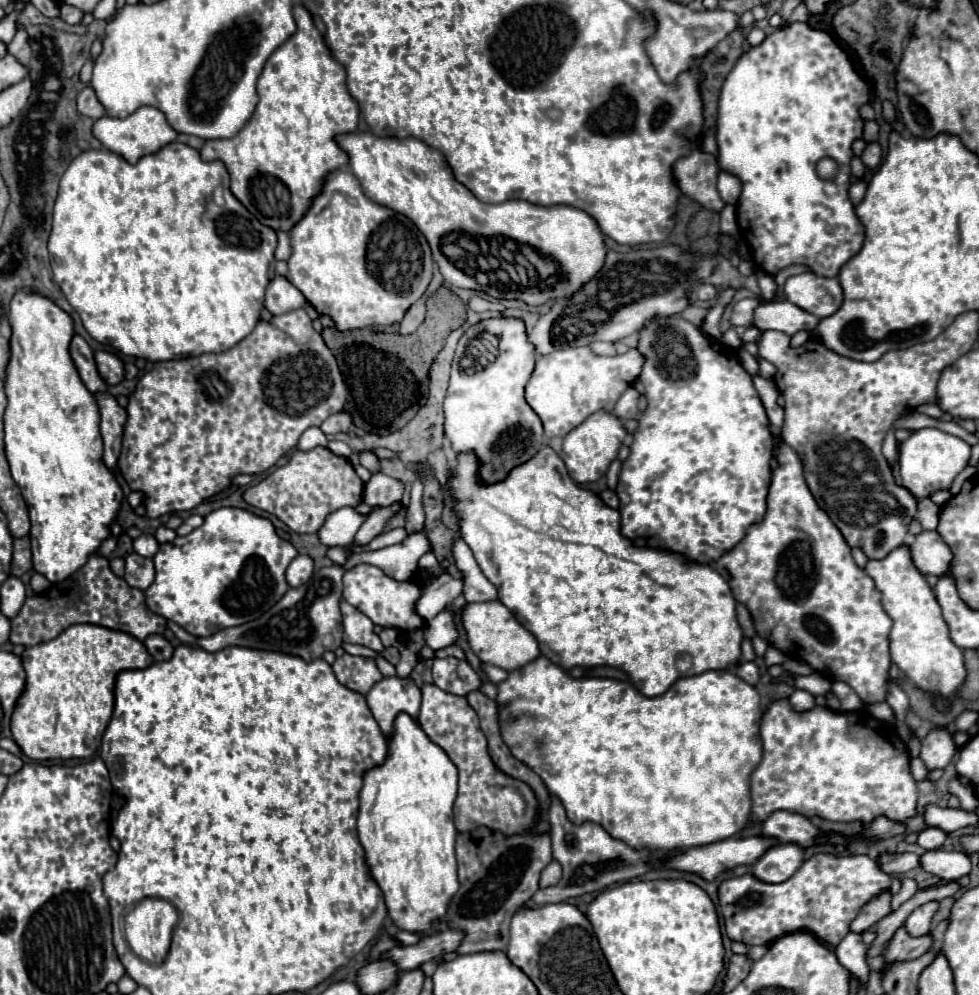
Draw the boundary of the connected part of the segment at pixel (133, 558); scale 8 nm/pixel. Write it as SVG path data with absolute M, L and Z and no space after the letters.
M138 553L126 557L126 583L136 589L146 589L154 581L154 563Z

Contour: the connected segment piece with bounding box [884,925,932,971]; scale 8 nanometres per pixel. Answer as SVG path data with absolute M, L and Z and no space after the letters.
M898 927L898 931L892 935L890 943L888 943L888 949L884 953L884 971L892 965L892 963L898 963L898 961L910 961L910 959L916 959L920 955L924 955L930 947L930 937L924 935L924 937L910 937L902 927Z

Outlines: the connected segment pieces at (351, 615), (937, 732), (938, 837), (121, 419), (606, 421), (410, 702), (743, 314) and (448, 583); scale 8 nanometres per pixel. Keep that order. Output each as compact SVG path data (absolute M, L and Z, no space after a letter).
M346 601L340 603L340 609L342 609L342 617L344 617L342 623L344 623L344 641L346 643L366 645L374 651L384 649L380 637L374 633L374 623L364 613L360 613L356 607L352 607Z
M932 729L920 747L920 759L924 761L926 769L944 769L956 753L956 745L952 735L946 729Z
M926 827L926 829L918 831L916 843L922 849L938 849L938 847L944 845L944 839L946 839L946 833L944 831L940 831L938 827Z
M104 391L104 395L94 395L94 397L98 401L100 415L102 415L100 431L104 441L104 463L106 467L114 469L120 455L120 447L122 447L126 409L122 409L108 391Z
M596 411L594 415L590 415L580 427L572 429L564 437L560 457L566 463L568 475L576 483L592 483L592 481L600 479L608 471L610 463L616 459L624 437L626 437L626 429L624 429L622 421L616 419L616 415L612 415L610 411Z
M382 677L368 693L368 707L384 735L392 733L394 717L402 711L416 717L420 709L420 689L412 677Z
M744 299L734 305L732 313L732 325L744 325L752 327L754 325L754 309L760 305L758 299Z
M442 573L434 583L422 585L420 599L416 601L416 613L424 619L430 621L434 619L452 599L456 599L462 593L462 581L452 579L450 575Z

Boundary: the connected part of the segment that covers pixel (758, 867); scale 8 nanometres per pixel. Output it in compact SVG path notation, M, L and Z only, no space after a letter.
M776 843L752 865L752 873L766 883L782 883L804 863L804 855L798 843Z

